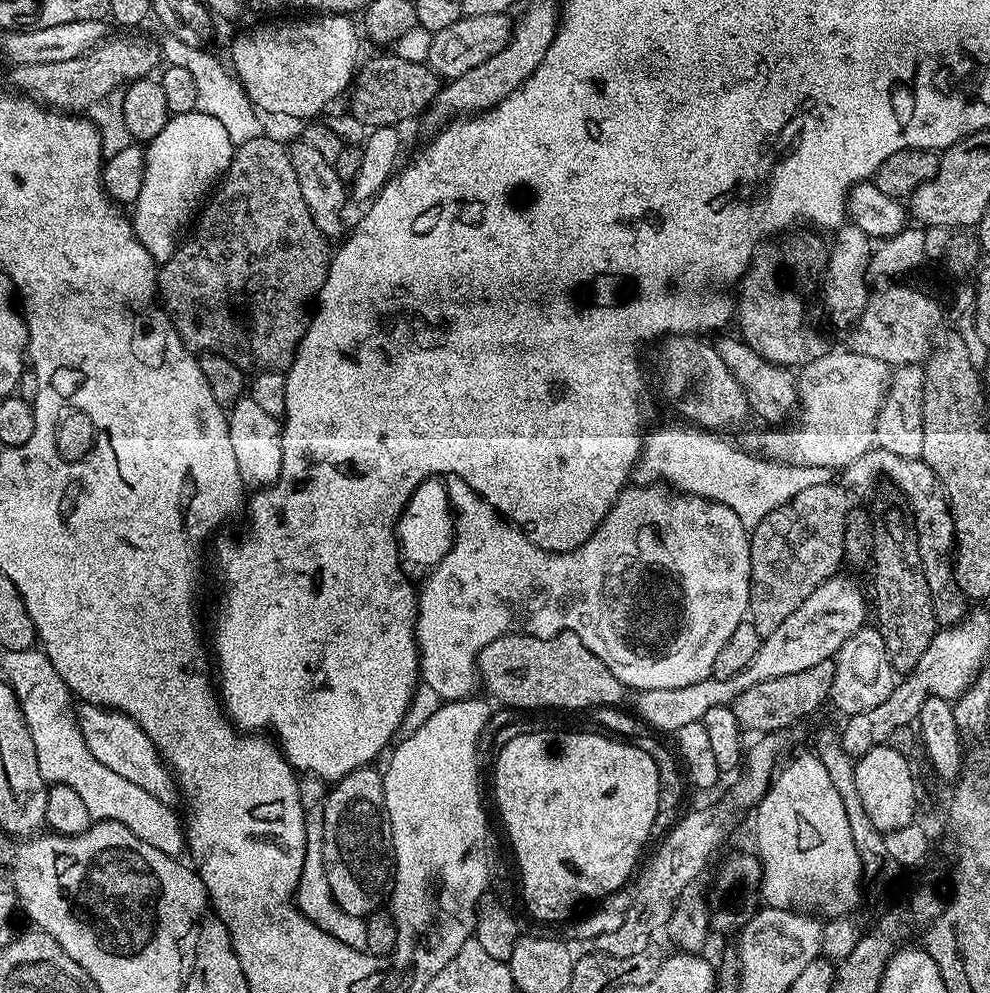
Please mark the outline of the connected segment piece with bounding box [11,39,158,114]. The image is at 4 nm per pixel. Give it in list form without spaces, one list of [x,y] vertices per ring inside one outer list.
[[[108,40],[83,52],[78,58],[66,62],[45,64],[18,64],[11,69],[11,87],[36,104],[57,112],[84,114],[93,101],[105,97],[110,91],[119,89],[133,80],[142,80],[153,75],[152,67],[158,60],[158,52],[138,40]]]

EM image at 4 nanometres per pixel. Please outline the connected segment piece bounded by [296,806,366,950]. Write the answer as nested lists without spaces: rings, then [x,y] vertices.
[[[323,807],[307,809],[304,817],[306,822],[306,856],[302,862],[302,874],[296,887],[296,907],[314,926],[326,930],[338,942],[346,942],[346,946],[351,948],[366,949],[366,926],[365,917],[346,914],[342,906],[332,897],[330,886],[326,882],[326,870],[324,869],[324,859],[322,858],[322,846],[324,845],[324,809]]]

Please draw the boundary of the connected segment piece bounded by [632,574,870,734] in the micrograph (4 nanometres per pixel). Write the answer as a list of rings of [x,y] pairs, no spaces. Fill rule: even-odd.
[[[845,574],[831,576],[790,618],[782,621],[782,626],[774,634],[763,637],[758,654],[734,678],[711,678],[696,682],[694,686],[674,686],[674,690],[639,690],[632,700],[635,715],[649,729],[674,734],[690,722],[703,720],[711,708],[731,705],[750,686],[766,682],[770,678],[782,678],[782,674],[799,674],[801,670],[810,670],[818,662],[826,662],[835,657],[836,651],[858,629],[865,627],[864,615],[869,615],[870,604],[864,601],[864,592]]]

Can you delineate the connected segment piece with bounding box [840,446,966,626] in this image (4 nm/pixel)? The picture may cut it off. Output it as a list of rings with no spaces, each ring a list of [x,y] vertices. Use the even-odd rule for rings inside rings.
[[[873,446],[866,454],[862,454],[857,461],[850,462],[849,466],[841,469],[840,482],[841,485],[848,490],[852,488],[860,488],[863,484],[874,483],[882,474],[884,474],[892,483],[896,484],[897,488],[904,494],[910,511],[910,518],[913,522],[913,528],[916,531],[916,537],[919,542],[919,556],[922,558],[924,573],[928,580],[928,584],[936,590],[938,589],[938,597],[933,599],[933,604],[936,607],[937,621],[944,626],[959,623],[963,619],[966,612],[966,607],[958,602],[960,599],[959,593],[954,589],[954,568],[951,562],[951,554],[955,547],[956,531],[953,528],[952,512],[949,510],[948,498],[941,486],[937,475],[931,470],[930,466],[926,466],[924,460],[916,457],[914,459],[903,458],[902,455],[893,454],[888,450],[882,450],[878,446]]]

